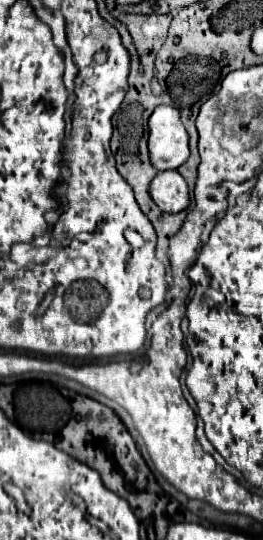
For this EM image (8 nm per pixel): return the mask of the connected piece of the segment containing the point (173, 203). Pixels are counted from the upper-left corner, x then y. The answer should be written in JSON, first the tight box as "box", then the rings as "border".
{"box":[148,170,188,212],"border":[[[176,170],[158,172],[150,182],[148,194],[162,212],[182,212],[188,206],[188,186]]]}

